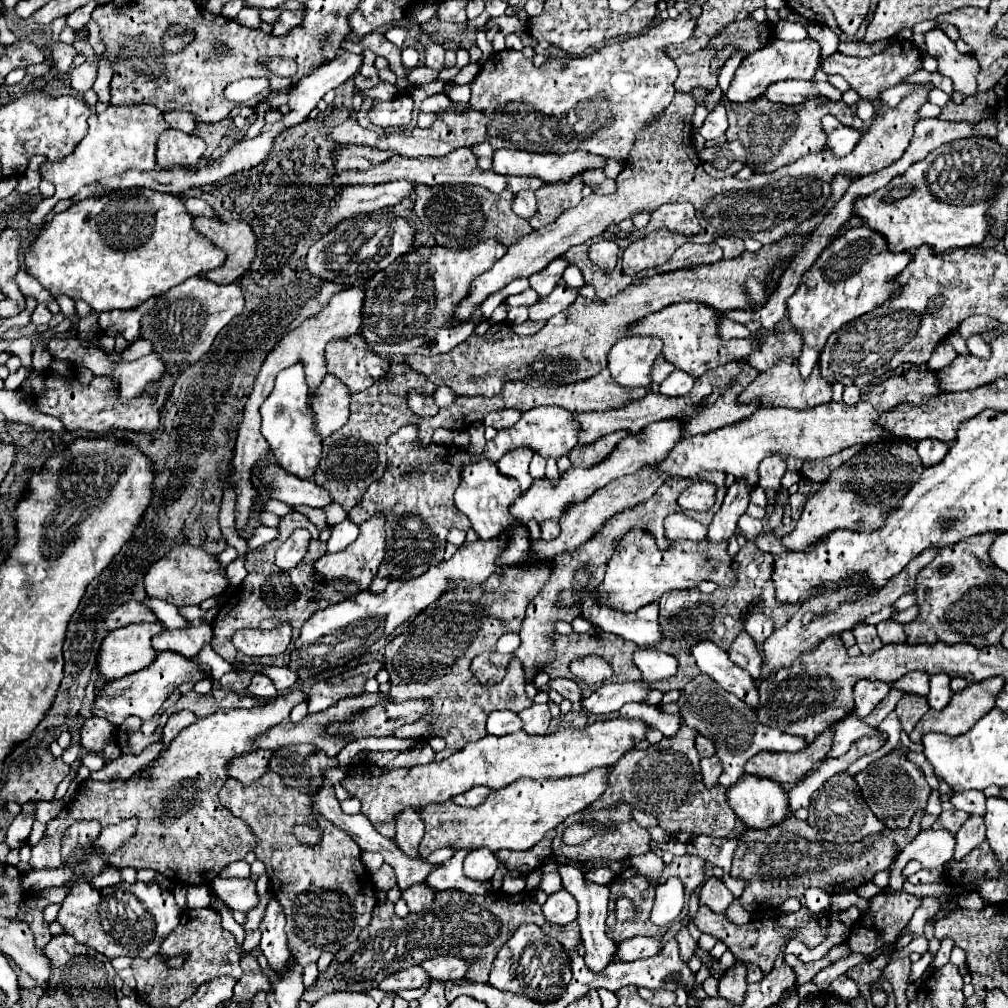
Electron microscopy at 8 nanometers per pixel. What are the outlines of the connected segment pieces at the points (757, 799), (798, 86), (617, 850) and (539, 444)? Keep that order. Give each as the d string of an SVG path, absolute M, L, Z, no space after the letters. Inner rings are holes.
M744 774L726 796L736 816L754 830L768 830L792 816L788 796L778 782Z
M786 80L786 82L776 82L768 86L766 94L768 100L780 102L780 104L802 104L804 100L810 98L830 98L832 102L842 100L842 92L830 86L828 82L802 82L802 80Z
M618 804L614 808L606 808L606 810L592 810L592 812L580 812L580 814L572 814L570 818L566 818L562 824L556 826L556 838L552 842L552 850L554 850L554 856L560 864L576 864L582 872L588 872L594 868L594 862L596 860L602 860L602 858L610 858L610 860L624 860L624 858L630 858L630 856L636 856L636 854L646 854L650 850L648 842L650 842L650 834L646 832L646 828L638 826L632 816L630 816L630 806L626 804ZM580 818L586 818L586 822L594 822L600 824L600 826L608 826L610 822L614 822L618 828L612 830L612 832L604 832L604 834L596 834L594 838L578 844L578 846L566 846L562 842L562 830L568 828L570 824L578 822Z
M542 406L542 408L532 408L530 412L524 412L522 418L506 430L500 430L494 440L490 440L484 448L484 456L490 462L498 462L498 458L502 458L502 454L528 446L530 450L538 452L542 458L562 458L566 456L578 442L578 424L574 422L572 414L558 408L558 406Z

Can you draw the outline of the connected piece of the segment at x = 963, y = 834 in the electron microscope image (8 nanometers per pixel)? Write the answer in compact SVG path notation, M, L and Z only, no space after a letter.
M970 816L968 822L960 828L956 834L956 850L954 850L954 860L960 862L970 850L974 850L980 842L986 838L986 828L984 828L984 818L980 816Z

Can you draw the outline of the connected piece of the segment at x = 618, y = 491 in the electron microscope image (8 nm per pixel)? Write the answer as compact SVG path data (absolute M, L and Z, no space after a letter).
M650 464L650 466L644 466L642 470L630 474L630 476L622 476L614 482L608 482L606 486L602 486L602 490L596 490L590 498L586 498L586 502L574 502L574 506L570 506L570 510L566 510L566 514L560 518L560 536L546 542L546 540L540 540L540 542L532 542L532 550L534 550L534 556L540 560L552 560L556 554L562 554L562 552L572 552L576 550L582 542L586 542L588 538L592 538L598 528L602 526L602 522L606 522L608 518L612 518L614 514L630 508L630 506L636 506L638 502L646 502L662 484L664 480L668 478L668 474L658 474L658 464Z

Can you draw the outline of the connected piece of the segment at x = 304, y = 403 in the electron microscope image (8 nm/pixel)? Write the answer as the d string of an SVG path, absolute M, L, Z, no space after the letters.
M302 364L286 368L278 374L272 394L264 400L262 408L262 436L272 448L276 462L290 474L310 480L322 454L320 436L314 430L314 414L308 406L308 384Z

